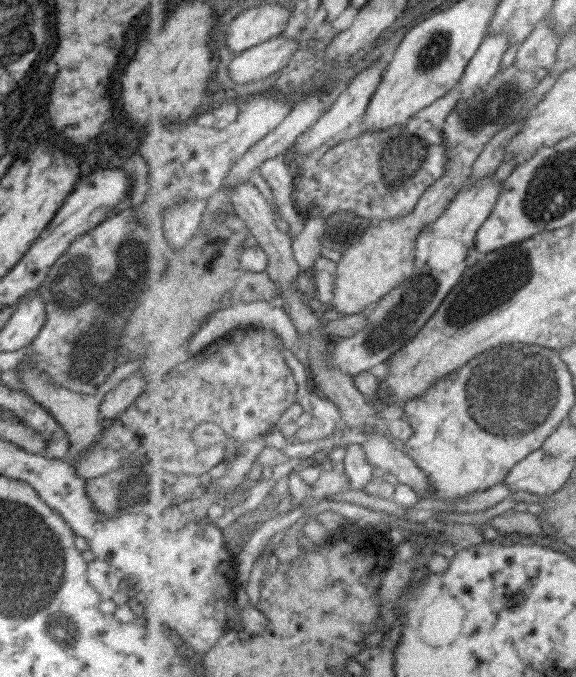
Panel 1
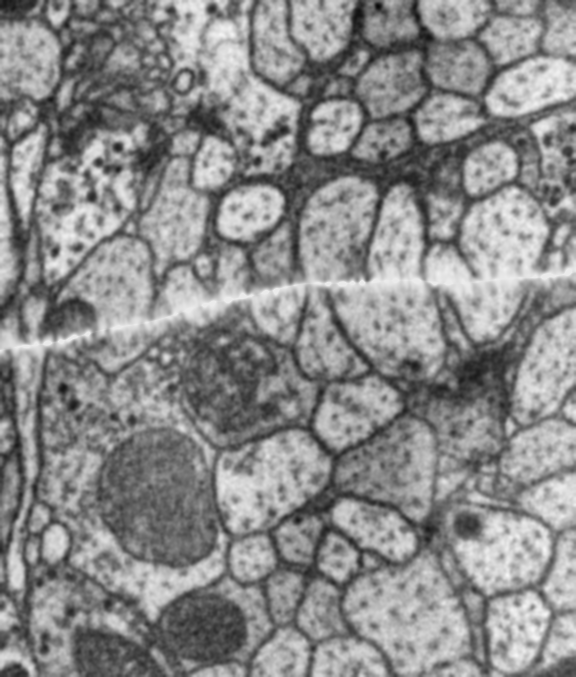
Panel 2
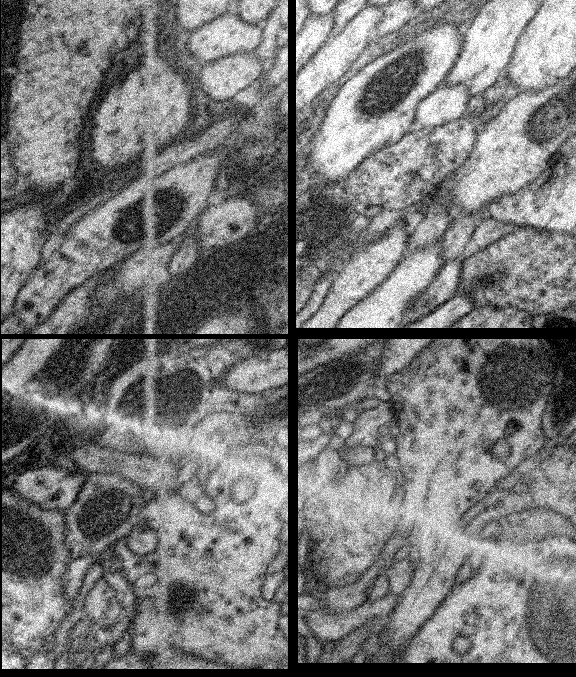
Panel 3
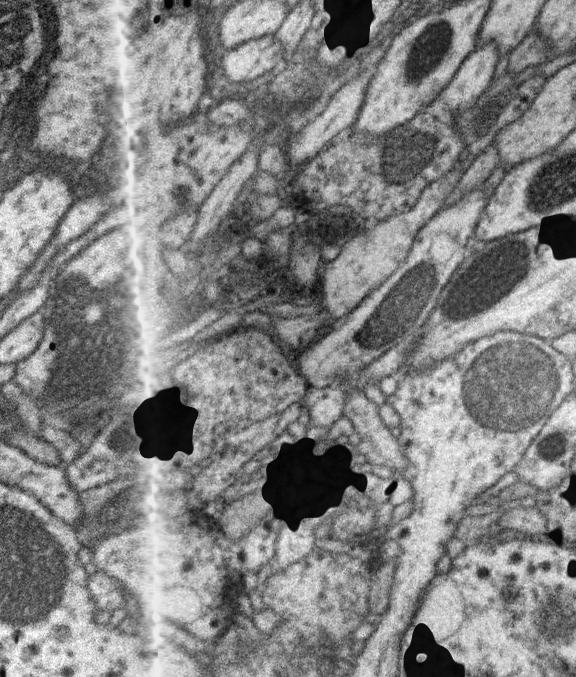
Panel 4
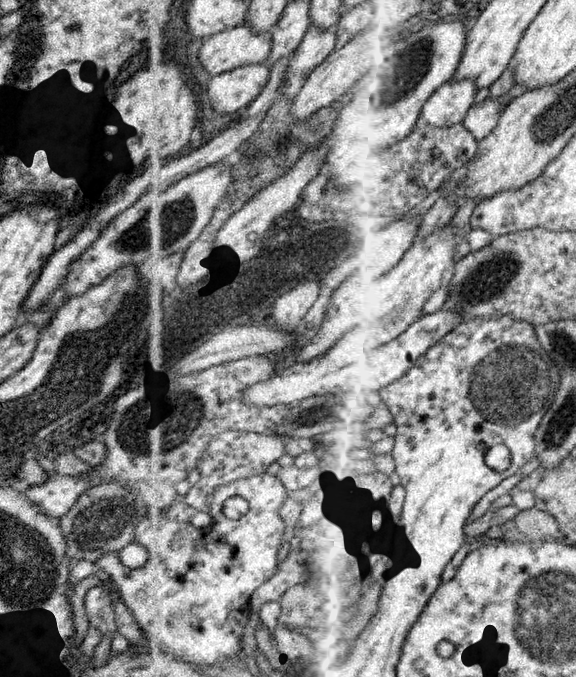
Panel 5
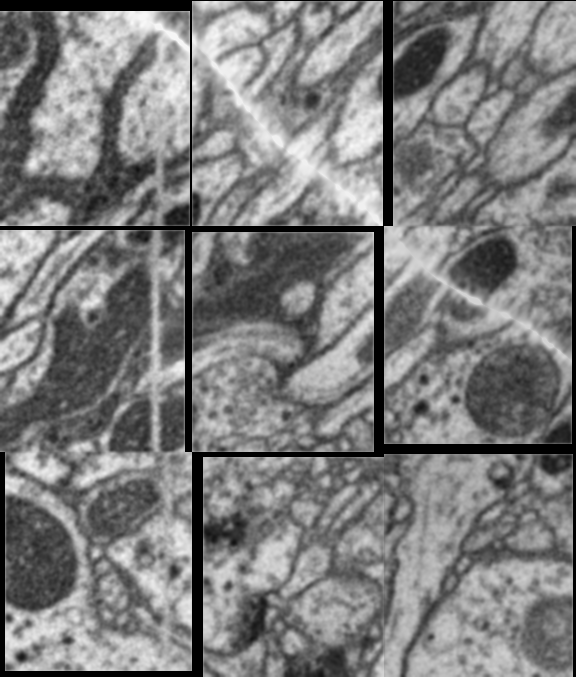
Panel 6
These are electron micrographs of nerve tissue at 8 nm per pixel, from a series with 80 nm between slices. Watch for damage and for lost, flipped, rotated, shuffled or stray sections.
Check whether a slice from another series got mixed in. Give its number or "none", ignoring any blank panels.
2

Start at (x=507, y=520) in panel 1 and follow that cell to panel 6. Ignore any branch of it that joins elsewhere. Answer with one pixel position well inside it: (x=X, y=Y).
(x=537, y=538)

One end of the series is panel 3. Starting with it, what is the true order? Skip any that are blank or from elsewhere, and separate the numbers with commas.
3, 5, 6, 4, 1

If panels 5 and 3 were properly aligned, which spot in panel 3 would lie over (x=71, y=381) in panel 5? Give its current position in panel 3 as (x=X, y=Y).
(x=67, y=362)

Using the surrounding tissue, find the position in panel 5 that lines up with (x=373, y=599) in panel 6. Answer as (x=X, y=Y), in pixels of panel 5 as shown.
(x=354, y=580)

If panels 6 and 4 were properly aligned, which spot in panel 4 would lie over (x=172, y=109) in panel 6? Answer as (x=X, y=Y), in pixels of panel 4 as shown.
(x=168, y=85)

